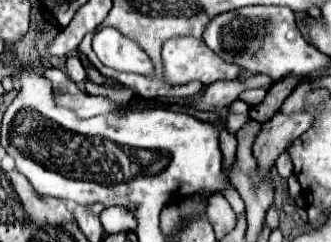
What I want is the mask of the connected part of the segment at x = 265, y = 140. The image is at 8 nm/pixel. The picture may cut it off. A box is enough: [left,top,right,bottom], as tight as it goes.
[254,112,314,172]

